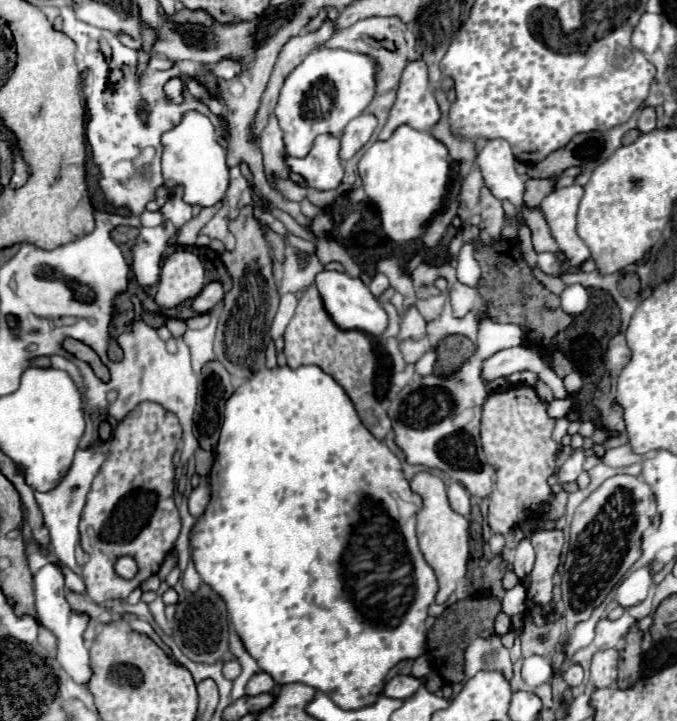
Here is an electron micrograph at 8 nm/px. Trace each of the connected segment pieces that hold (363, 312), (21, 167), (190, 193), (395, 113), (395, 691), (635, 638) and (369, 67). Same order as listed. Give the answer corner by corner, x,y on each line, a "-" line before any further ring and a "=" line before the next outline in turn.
323,270
315,276
315,286
319,288
319,294
323,296
323,304
329,312
329,316
335,320
335,324
339,324
339,328
361,330
361,332
367,332
371,336
379,336
387,328
385,310
381,308
377,298
369,292
369,288
359,278
351,278
345,272
=
15,148
13,150
13,176
11,176
11,180
9,180
9,186
11,188
19,188
19,186
23,186
25,182
27,182
27,164
23,162
23,158
19,156
19,150
=
195,110
183,114
181,122
167,130
161,136
163,154
161,154
161,168
165,186
181,186
183,200
191,206
209,208
223,202
227,188
229,188
229,166
227,166
227,148
223,148
215,136
215,128
211,120
=
421,60
409,62
401,74
397,98
389,112
387,124
379,132
379,140
387,140
401,124
415,130
431,130
439,116
439,106
427,80
427,66
=
397,674
397,676
393,676
385,684
383,694
389,696
389,698
401,698
401,700
405,700
405,698
411,698
421,684
423,682
419,678
415,678
415,676
401,676
401,674
=
631,630
625,636
625,648
619,652
619,678
617,678
619,688
629,688
639,678
641,668
637,666
639,666
639,654
641,654
641,638
643,638
643,632
639,630
=
317,48
287,78
275,106
275,116
283,130
285,152
289,156
305,156
317,134
329,132
341,136
343,128
355,116
363,114
375,92
373,58
343,50

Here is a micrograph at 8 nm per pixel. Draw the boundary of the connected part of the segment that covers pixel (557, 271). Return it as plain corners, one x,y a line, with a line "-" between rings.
549,252
537,256
537,268
547,276
561,276
563,274
561,260
555,254
549,254

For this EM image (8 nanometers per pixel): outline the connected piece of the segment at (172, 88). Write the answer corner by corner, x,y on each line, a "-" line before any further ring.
175,76
175,78
167,80
167,84
165,84
165,88
163,88
167,102
171,102
171,104
181,104
181,102
185,100
183,92
185,92
185,88
187,88
187,80
189,80
189,76

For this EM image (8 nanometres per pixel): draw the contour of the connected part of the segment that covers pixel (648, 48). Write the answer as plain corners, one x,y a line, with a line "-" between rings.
643,14
633,30
631,38
633,48
645,54
653,54
659,46
659,40
661,40
661,18
657,14

